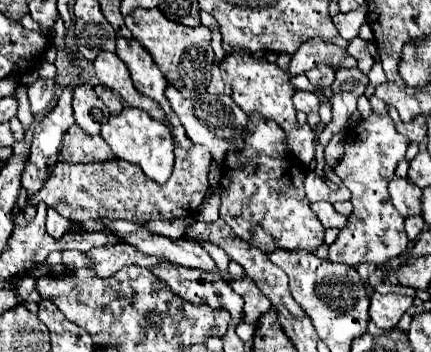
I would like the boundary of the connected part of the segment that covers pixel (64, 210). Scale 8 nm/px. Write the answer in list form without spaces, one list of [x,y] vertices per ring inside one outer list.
[[[192,146],[192,150],[174,150],[174,170],[166,184],[152,182],[136,164],[124,162],[114,158],[112,162],[100,162],[100,164],[70,164],[70,162],[58,162],[54,166],[52,176],[46,180],[44,188],[32,198],[32,204],[44,202],[46,206],[54,208],[60,216],[68,218],[70,222],[80,222],[80,226],[86,232],[102,232],[106,230],[106,224],[102,220],[132,220],[138,224],[146,224],[150,220],[176,220],[182,216],[192,216],[196,208],[202,204],[206,192],[208,192],[208,166],[210,166],[210,152],[204,146]]]

